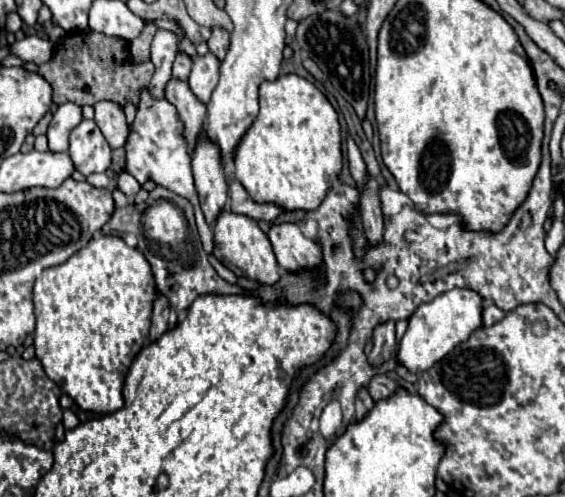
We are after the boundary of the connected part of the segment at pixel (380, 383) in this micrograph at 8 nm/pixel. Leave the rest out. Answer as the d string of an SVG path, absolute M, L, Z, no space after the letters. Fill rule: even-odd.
M373 375L373 379L369 381L369 395L373 397L373 401L379 401L383 397L389 397L397 387L399 385L387 375Z

